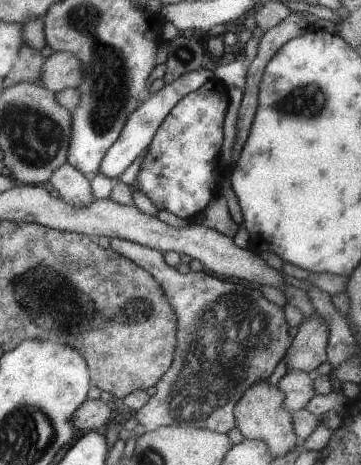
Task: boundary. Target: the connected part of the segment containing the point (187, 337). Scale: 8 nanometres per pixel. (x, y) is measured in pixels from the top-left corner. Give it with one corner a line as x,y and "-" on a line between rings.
111,238
111,247
115,251
121,251
121,255
125,255
127,259
133,260
133,263
139,264
145,271
151,272
156,278
157,283
164,287
165,295
172,303
173,311
176,311
179,325
177,326
177,349
175,361
172,363
171,369
167,371
163,378
157,382
157,391
149,398
146,405
141,409
132,411
132,416
137,419
139,430
156,430
161,426
205,428
220,434
227,434
233,427
237,427
237,417
235,408
237,402
244,397
245,391
255,383
266,381
275,371
277,364
287,355
285,351
277,351
275,343
281,345
281,341
289,339
285,349
290,349
291,337
287,335
287,323
285,317
281,319
281,325
275,327
273,331
269,329
269,335
263,335
263,349
267,347
267,351
259,351
259,339
255,339
257,335
241,335
241,317
245,319
245,323
257,323
257,313
261,315
261,323
267,317
267,313
283,313
281,306
273,305
269,301
265,301
263,297
247,297
245,299
245,289
241,283
229,283
223,281
219,277
213,277
203,271
191,270
187,274
181,274
172,265
164,259
164,252
157,248
147,247
140,243
135,243
123,238

